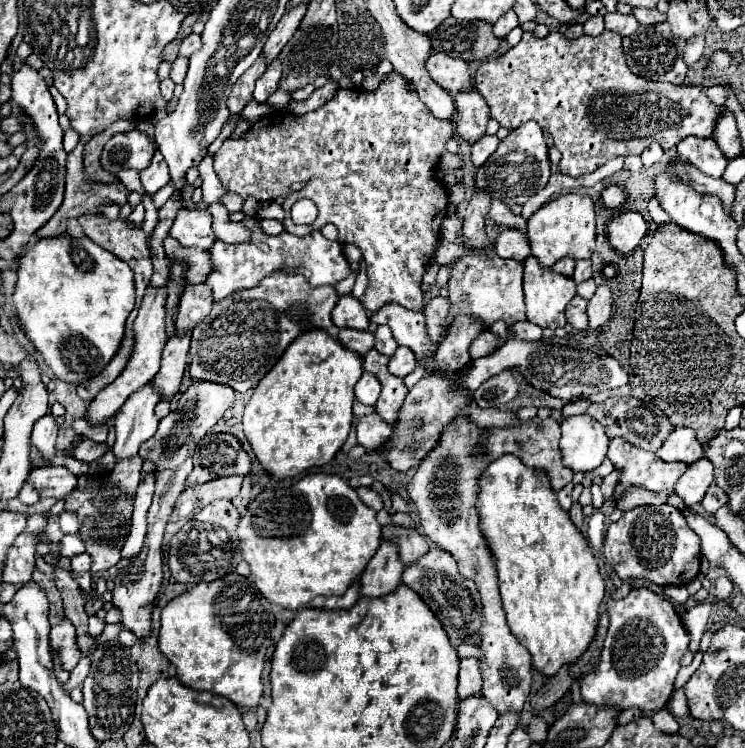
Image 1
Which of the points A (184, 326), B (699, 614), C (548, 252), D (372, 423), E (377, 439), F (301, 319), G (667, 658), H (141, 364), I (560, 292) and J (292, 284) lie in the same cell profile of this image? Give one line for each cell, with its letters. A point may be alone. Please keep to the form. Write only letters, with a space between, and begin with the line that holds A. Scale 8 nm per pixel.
A
B
C
D E
F J
G
H
I

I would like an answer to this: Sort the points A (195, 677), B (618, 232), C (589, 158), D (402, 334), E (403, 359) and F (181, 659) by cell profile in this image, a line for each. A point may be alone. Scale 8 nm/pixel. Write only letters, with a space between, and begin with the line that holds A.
A F
B
C
D
E

